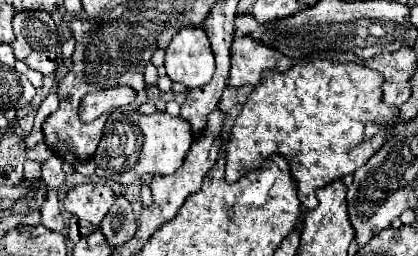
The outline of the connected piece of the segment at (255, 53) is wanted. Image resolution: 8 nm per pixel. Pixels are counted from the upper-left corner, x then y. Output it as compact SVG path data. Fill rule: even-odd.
M235 38L231 44L231 70L227 84L233 88L245 84L257 86L263 70L285 72L287 66L291 66L291 60L279 56L279 52L271 52L271 48L263 48L263 44L255 44L251 38Z

